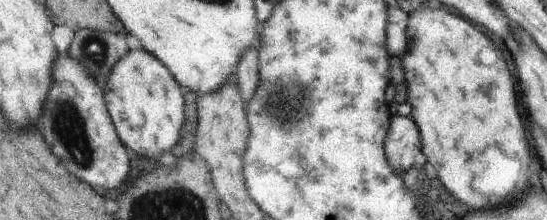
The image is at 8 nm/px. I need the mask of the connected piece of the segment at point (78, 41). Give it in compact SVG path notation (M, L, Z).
M80 30L75 32L68 54L78 60L94 80L110 82L114 66L128 54L129 42L114 31Z

